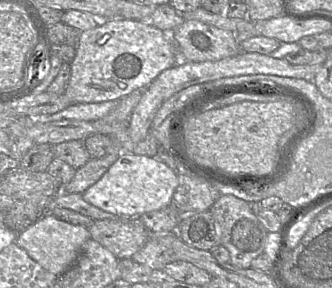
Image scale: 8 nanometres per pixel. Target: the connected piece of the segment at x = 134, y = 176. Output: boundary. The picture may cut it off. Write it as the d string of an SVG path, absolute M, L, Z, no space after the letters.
M122 151L103 176L82 193L82 197L119 219L132 219L169 206L177 186L177 172L160 159Z

